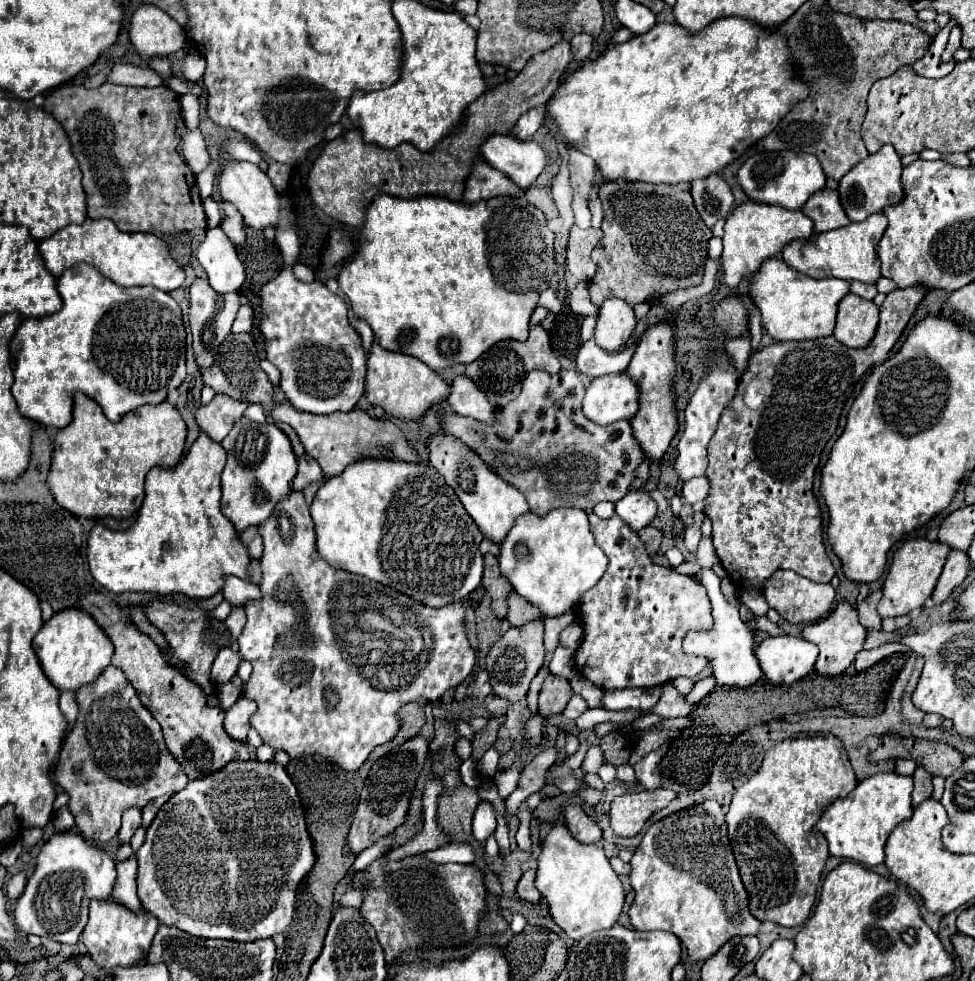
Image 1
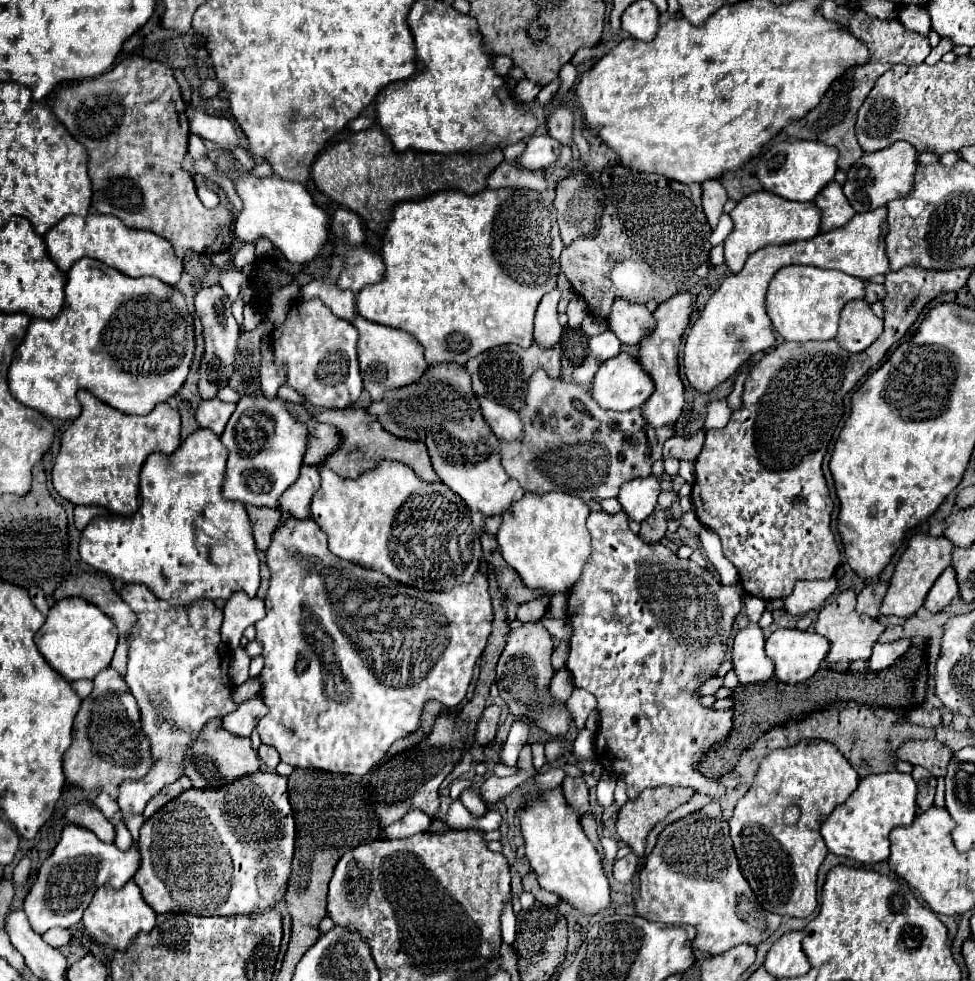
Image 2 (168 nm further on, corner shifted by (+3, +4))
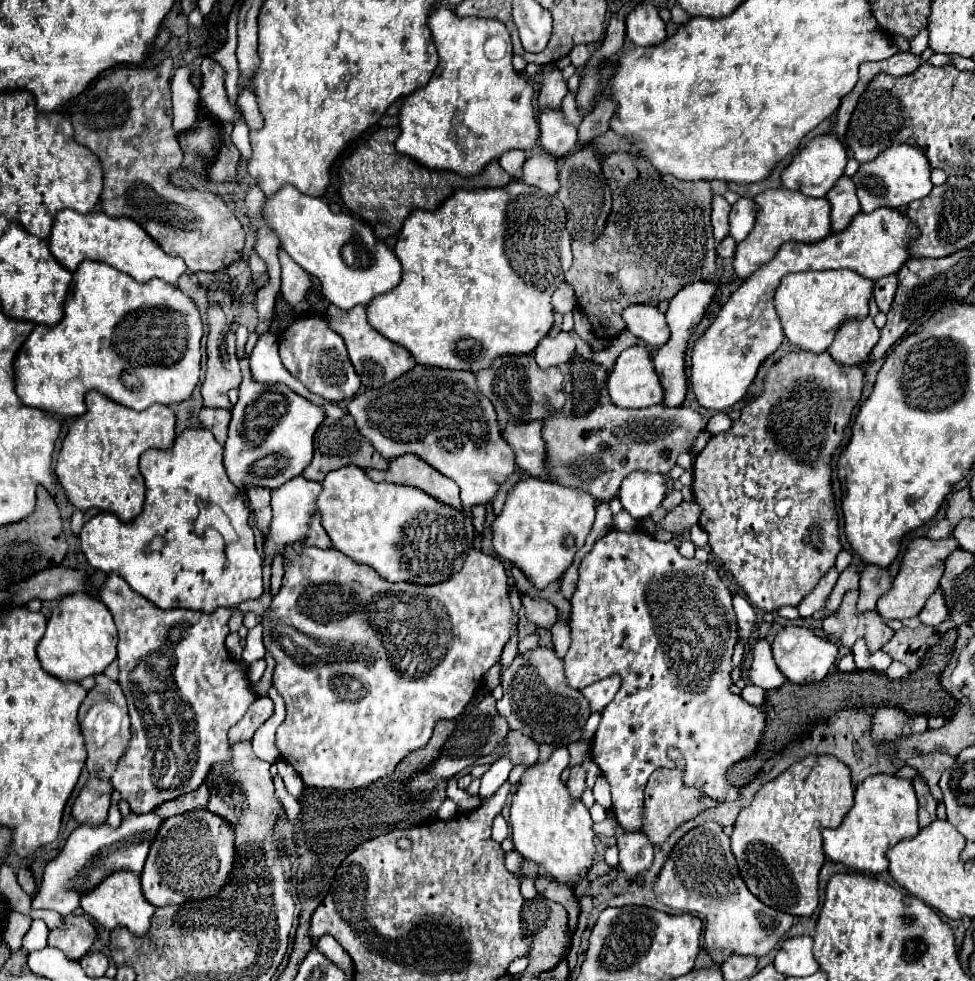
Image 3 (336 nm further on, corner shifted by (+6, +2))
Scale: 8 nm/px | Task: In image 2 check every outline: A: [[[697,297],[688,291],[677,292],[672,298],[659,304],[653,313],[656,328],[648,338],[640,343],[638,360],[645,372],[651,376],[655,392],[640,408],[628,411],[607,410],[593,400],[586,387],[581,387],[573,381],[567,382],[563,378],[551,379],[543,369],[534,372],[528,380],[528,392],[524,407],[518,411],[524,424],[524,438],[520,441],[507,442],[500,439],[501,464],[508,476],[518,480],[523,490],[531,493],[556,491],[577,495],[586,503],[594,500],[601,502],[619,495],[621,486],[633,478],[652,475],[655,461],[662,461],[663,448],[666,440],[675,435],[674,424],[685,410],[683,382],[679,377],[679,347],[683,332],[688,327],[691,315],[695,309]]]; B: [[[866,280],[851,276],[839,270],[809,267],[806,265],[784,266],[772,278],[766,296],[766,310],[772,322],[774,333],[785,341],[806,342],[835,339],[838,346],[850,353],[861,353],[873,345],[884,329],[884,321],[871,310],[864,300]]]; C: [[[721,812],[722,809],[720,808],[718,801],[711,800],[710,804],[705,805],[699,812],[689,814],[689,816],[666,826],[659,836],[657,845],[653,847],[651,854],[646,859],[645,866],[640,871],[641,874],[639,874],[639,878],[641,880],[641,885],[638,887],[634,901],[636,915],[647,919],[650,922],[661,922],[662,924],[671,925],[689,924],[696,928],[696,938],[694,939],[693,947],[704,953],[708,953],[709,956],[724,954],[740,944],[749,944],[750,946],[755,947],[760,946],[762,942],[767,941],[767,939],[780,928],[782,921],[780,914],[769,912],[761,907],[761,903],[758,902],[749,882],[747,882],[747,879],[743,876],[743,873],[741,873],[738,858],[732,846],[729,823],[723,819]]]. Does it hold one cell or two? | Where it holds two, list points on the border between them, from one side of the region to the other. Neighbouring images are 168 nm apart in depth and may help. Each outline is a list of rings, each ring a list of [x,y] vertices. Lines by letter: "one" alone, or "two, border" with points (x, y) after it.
A: two, border (640, 407), (643, 416), (652, 425), (673, 424)
B: two, border (863, 299), (850, 300), (842, 308), (834, 335), (835, 338)
C: one

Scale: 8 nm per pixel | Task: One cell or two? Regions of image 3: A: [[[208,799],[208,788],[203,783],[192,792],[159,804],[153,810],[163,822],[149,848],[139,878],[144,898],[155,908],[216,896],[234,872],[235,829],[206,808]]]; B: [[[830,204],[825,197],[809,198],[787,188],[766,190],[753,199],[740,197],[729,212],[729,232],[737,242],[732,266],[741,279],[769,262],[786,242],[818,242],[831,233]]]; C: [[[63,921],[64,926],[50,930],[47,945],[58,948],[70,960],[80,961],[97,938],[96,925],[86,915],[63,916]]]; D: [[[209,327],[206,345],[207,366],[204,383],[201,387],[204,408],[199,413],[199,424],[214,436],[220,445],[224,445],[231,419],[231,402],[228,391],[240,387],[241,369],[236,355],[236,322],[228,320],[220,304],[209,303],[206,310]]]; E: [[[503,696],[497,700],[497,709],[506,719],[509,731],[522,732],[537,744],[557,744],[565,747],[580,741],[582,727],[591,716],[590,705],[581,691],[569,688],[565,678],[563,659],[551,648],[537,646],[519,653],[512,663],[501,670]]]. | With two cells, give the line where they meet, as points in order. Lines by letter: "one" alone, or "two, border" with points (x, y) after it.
A: two, border (205, 808), (194, 808), (163, 819)
B: two, border (753, 199), (755, 207), (753, 225), (745, 238), (737, 243)
C: one
D: two, border (205, 407), (224, 407), (230, 411)
E: one

